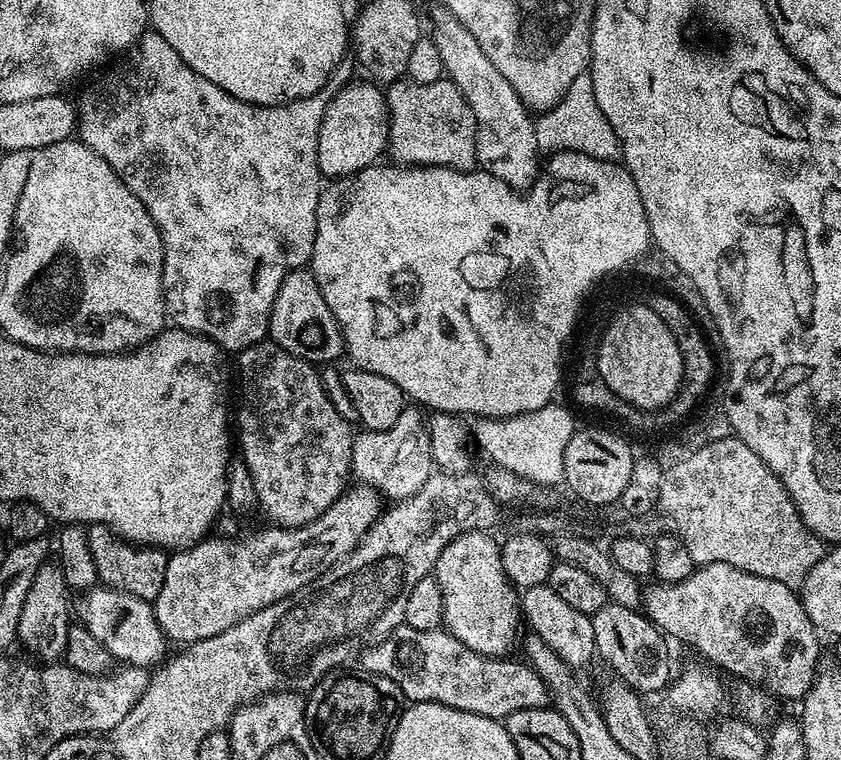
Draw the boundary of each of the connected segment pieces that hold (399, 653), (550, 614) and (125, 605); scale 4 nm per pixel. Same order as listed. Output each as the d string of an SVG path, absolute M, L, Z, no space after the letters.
M401 626L384 637L379 644L365 647L363 651L364 657L361 658L359 667L363 671L390 678L402 690L405 701L408 702L445 704L463 712L473 712L499 721L503 721L518 710L546 708L550 704L550 689L543 678L532 669L531 663L519 664L516 660L510 660L511 658L497 658L476 653L447 630L423 632Z
M549 584L523 589L519 604L523 623L532 627L531 635L550 646L550 650L554 650L554 654L558 654L558 658L562 658L562 662L566 662L569 668L581 670L580 668L586 667L592 659L597 659L592 618L582 614L582 610L574 610L574 606L568 605L560 595L554 594Z
M107 586L92 588L83 599L84 627L121 665L151 669L165 659L164 651L170 647L170 641L160 628L156 609L149 601Z

